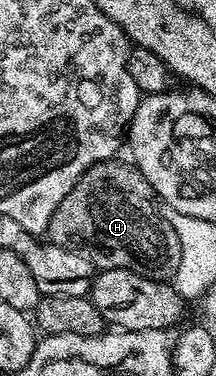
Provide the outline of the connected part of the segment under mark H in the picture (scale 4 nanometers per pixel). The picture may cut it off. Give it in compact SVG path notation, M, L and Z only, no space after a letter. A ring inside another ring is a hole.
M110 157L91 165L79 181L75 181L71 193L63 197L51 217L48 242L79 252L102 271L127 269L148 279L172 280L181 256L179 237L175 229L163 221L141 172L132 162L120 163L119 160ZM125 179L129 179L130 192L125 189Z

